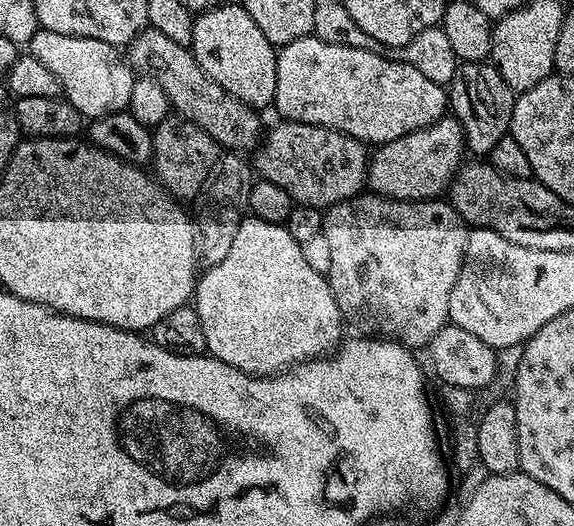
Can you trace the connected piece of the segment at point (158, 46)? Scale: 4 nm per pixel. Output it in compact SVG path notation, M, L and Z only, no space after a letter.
M147 27L130 42L128 60L131 69L156 79L156 83L164 87L177 116L196 123L208 135L212 135L212 139L223 150L250 151L259 144L264 133L262 121L258 118L261 116L240 99L228 95L220 83L208 79L187 46L172 43L168 35L160 35L160 31Z

